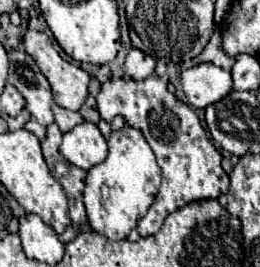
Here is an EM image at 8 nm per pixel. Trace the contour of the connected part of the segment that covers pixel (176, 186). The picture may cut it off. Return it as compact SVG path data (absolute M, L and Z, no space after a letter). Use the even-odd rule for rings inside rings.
M148 77L146 81L132 79L110 79L102 85L96 97L100 117L112 121L116 115L124 115L126 123L140 129L150 143L158 165L162 169L160 191L150 205L148 213L138 223L138 233L142 237L158 233L164 219L176 209L198 201L198 199L218 199L228 193L230 179L222 169L222 155L208 139L198 115L180 99L176 99L168 89L166 81L160 77Z

